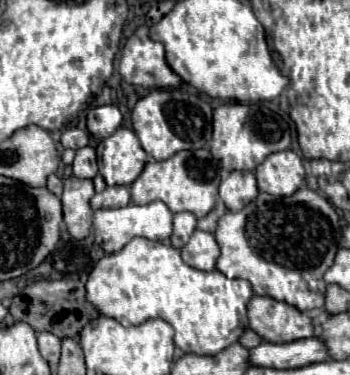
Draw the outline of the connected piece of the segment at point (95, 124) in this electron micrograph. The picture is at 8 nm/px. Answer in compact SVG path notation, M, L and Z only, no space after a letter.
M97 106L87 114L87 128L95 138L107 138L121 126L121 112L117 106Z

